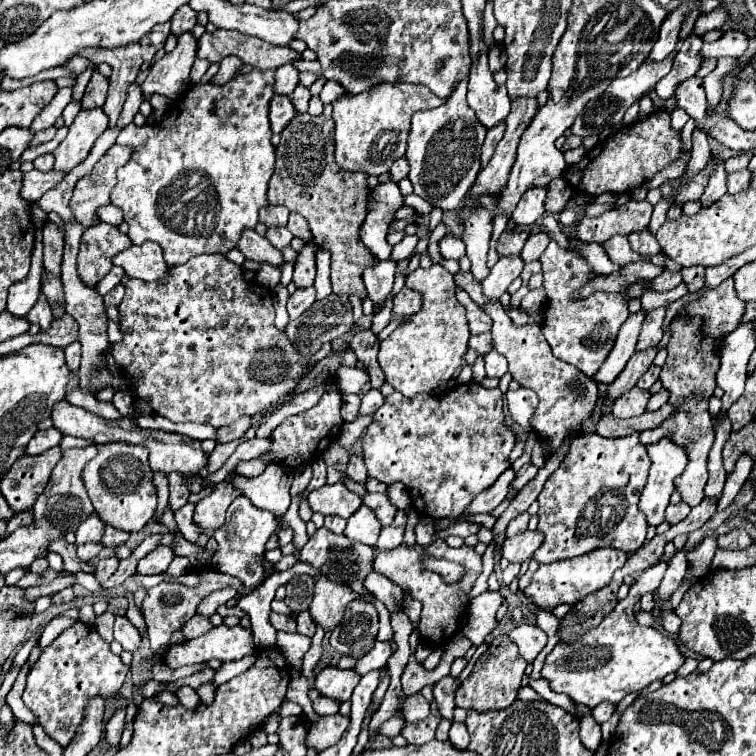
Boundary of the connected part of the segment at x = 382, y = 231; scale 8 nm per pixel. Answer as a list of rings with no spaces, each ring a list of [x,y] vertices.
[[[393,181],[377,185],[371,191],[369,211],[367,211],[367,217],[361,225],[359,239],[379,259],[389,259],[391,257],[391,245],[387,243],[385,237],[387,237],[389,224],[393,220],[395,212],[403,203],[404,197]]]

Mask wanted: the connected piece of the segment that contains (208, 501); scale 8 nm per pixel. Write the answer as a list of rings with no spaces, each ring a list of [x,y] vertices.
[[[225,481],[225,483],[213,485],[211,495],[197,501],[197,505],[195,505],[195,513],[193,513],[195,525],[209,529],[209,531],[219,529],[225,523],[225,513],[229,509],[229,505],[239,495],[243,495],[243,491],[239,487],[235,487],[233,483]]]

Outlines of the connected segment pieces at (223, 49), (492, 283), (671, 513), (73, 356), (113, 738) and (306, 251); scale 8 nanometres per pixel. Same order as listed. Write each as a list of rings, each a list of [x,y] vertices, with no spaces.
[[[217,29],[215,33],[203,33],[197,41],[197,57],[207,59],[209,63],[219,63],[223,57],[235,55],[243,63],[249,63],[261,71],[275,69],[285,63],[293,63],[299,53],[289,47],[269,45],[259,37],[245,37],[243,33],[233,33],[225,29]]]
[[[509,255],[509,257],[499,257],[499,261],[493,265],[489,277],[481,283],[483,285],[483,293],[491,299],[497,299],[501,293],[507,291],[507,287],[511,285],[513,279],[519,277],[519,273],[523,271],[523,261],[521,255]]]
[[[683,501],[677,503],[677,505],[669,505],[669,507],[667,507],[667,523],[669,523],[669,525],[675,525],[675,523],[683,521],[683,519],[689,515],[689,511],[691,511],[691,507],[685,505]]]
[[[76,341],[64,348],[64,355],[66,364],[71,373],[73,373],[77,380],[79,380],[78,372],[81,362],[81,344]]]
[[[117,707],[105,725],[105,739],[109,745],[119,745],[123,727],[125,727],[125,707]]]
[[[307,241],[305,247],[299,251],[297,261],[295,261],[295,273],[293,273],[293,283],[297,287],[311,287],[315,281],[315,253],[317,245],[313,241]]]

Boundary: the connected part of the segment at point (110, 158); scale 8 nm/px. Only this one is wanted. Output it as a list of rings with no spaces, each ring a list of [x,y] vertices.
[[[113,145],[107,155],[103,155],[91,177],[83,177],[73,191],[71,197],[71,209],[77,221],[81,221],[85,227],[93,225],[97,221],[95,213],[99,207],[109,203],[111,189],[115,187],[115,173],[119,167],[123,167],[129,157],[133,155],[133,149],[125,145]]]

